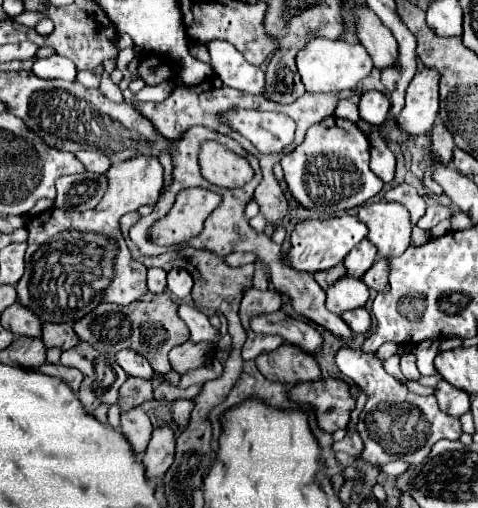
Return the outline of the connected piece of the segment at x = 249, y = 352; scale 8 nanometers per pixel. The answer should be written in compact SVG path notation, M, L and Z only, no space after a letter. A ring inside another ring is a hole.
M247 332L247 342L243 346L243 360L255 360L259 354L271 352L283 344L283 338L279 336L261 336L255 332Z

